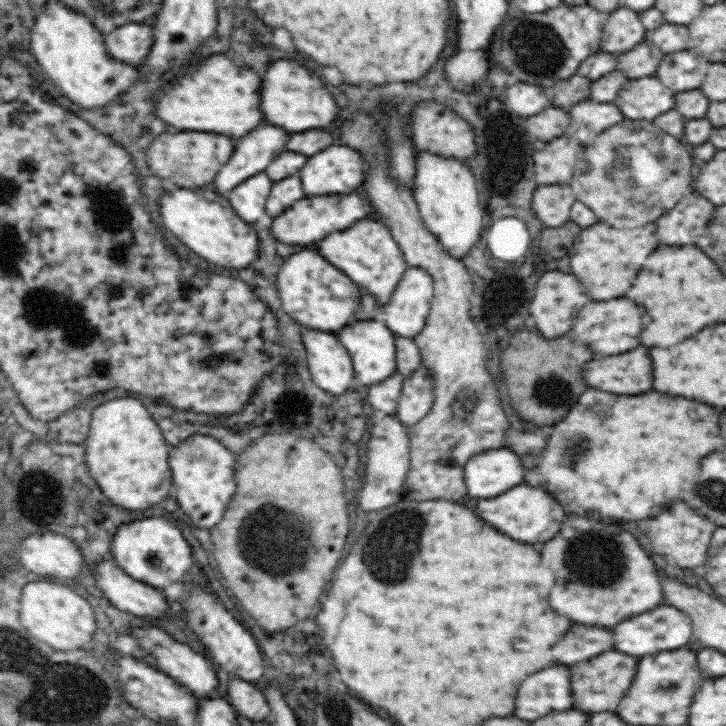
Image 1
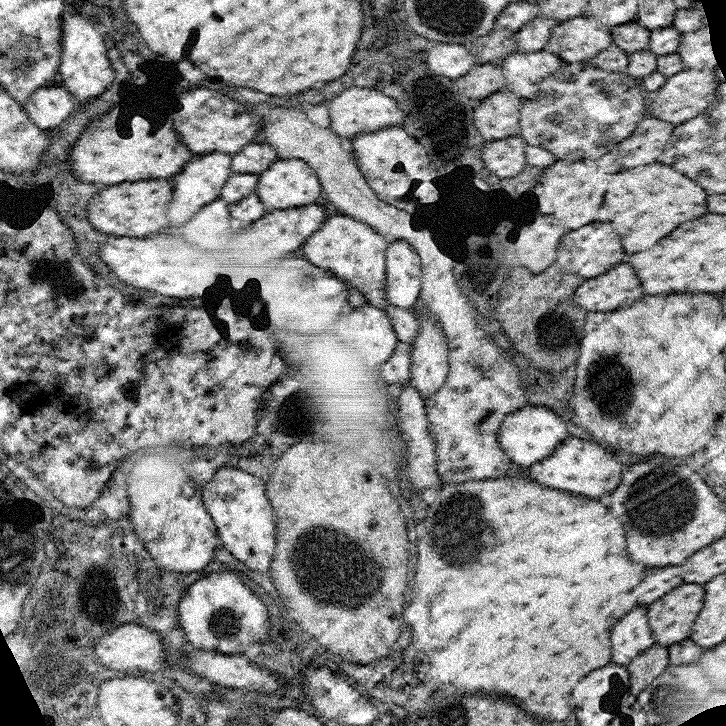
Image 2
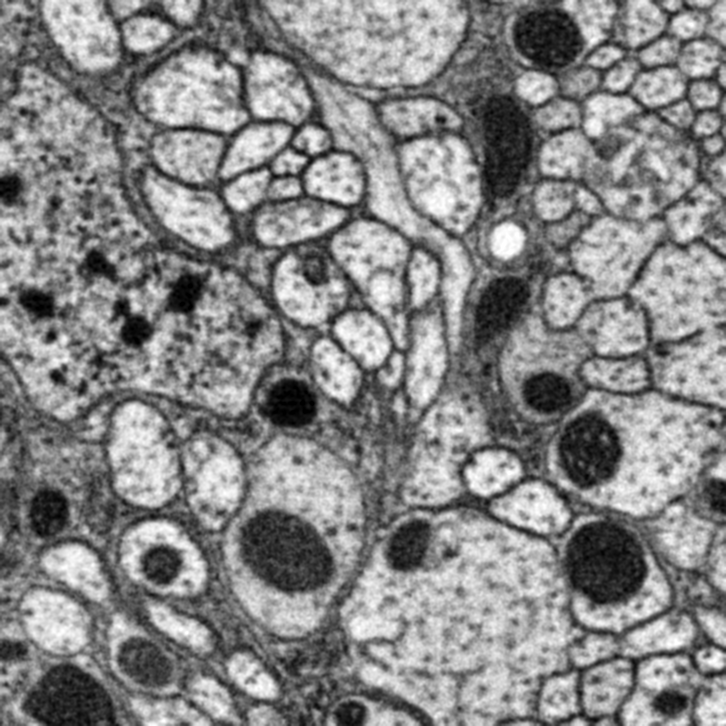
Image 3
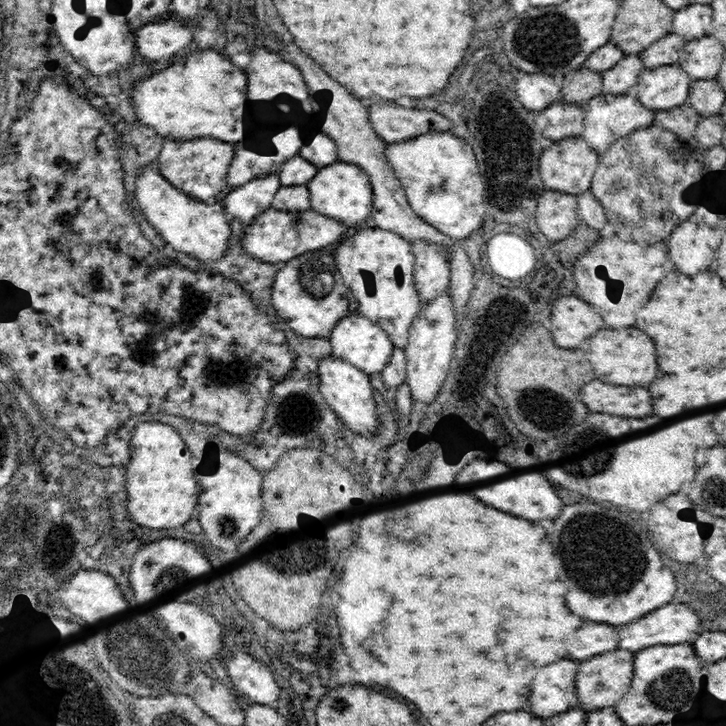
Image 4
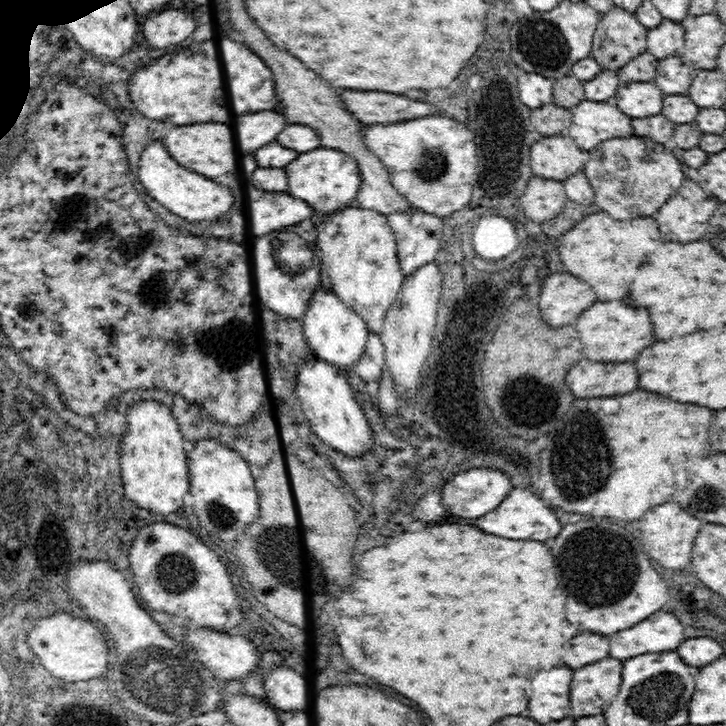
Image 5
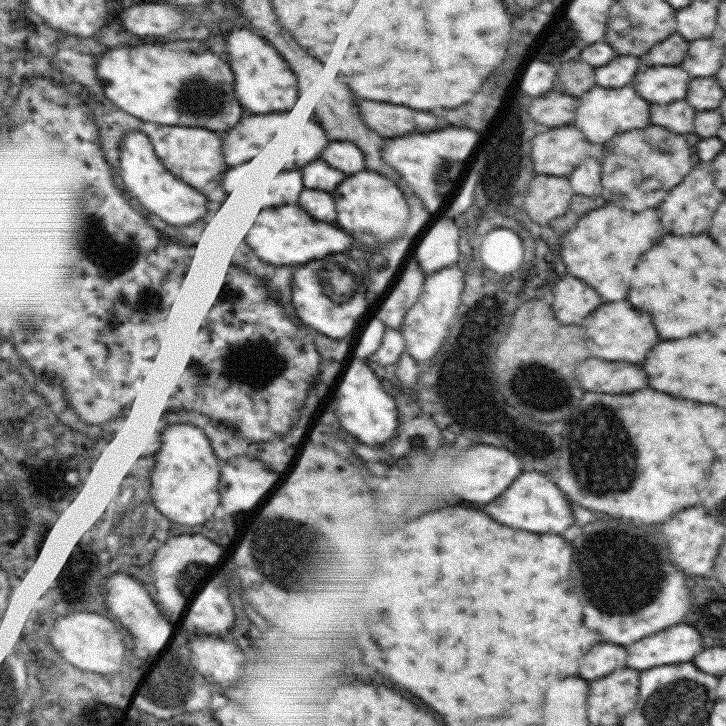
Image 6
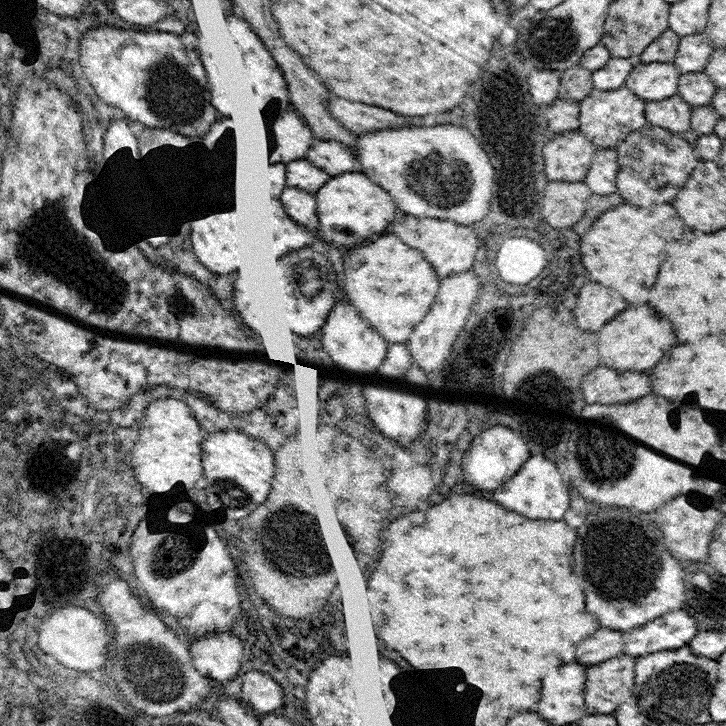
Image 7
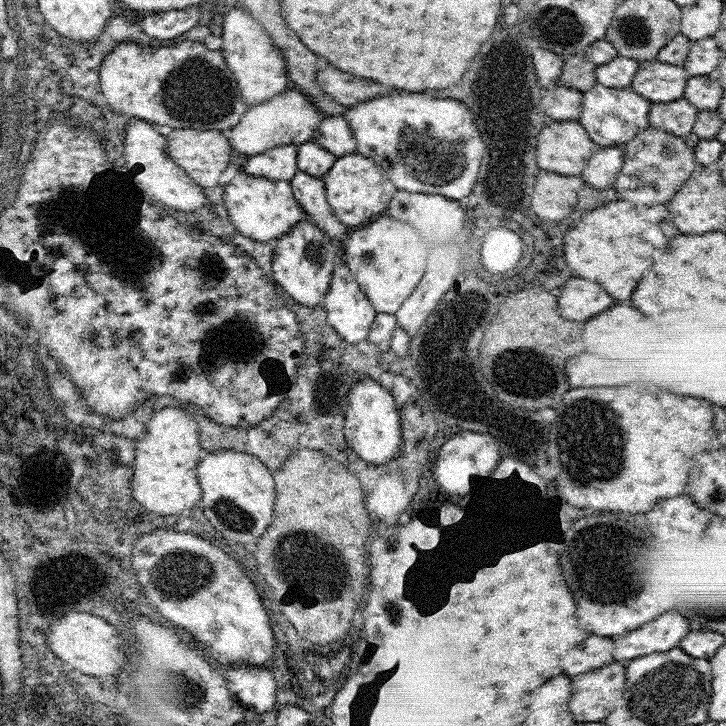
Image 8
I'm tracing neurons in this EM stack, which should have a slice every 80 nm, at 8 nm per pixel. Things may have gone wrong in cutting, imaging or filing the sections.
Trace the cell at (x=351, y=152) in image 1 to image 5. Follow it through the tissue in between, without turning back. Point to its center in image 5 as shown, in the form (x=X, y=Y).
(x=324, y=177)

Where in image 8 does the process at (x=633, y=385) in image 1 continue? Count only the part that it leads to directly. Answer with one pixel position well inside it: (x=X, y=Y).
(x=585, y=371)

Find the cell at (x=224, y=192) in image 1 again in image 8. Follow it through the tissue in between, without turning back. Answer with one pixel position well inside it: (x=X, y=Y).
(x=289, y=118)

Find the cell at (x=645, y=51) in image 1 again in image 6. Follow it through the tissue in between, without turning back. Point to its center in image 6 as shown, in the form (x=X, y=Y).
(x=671, y=52)

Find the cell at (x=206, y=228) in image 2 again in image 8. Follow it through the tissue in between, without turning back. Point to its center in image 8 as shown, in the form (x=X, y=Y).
(x=281, y=163)

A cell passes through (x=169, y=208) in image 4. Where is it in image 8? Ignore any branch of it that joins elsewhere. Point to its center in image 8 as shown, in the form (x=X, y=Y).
(x=147, y=156)

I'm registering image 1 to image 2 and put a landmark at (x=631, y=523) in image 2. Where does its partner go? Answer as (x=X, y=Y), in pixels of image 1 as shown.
(x=562, y=574)

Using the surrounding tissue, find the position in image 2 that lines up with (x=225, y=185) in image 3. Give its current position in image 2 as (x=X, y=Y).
(x=181, y=224)

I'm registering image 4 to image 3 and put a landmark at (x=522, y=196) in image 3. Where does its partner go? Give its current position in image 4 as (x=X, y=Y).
(x=525, y=208)

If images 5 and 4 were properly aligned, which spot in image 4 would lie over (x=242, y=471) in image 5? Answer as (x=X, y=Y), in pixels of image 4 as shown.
(x=255, y=479)

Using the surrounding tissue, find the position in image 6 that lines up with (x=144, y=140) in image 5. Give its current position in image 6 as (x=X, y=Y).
(x=124, y=137)

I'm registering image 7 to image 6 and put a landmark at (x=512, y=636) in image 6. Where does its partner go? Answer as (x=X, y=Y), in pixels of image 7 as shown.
(x=512, y=619)

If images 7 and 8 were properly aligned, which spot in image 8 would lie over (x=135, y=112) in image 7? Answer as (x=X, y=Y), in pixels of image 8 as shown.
(x=161, y=120)

